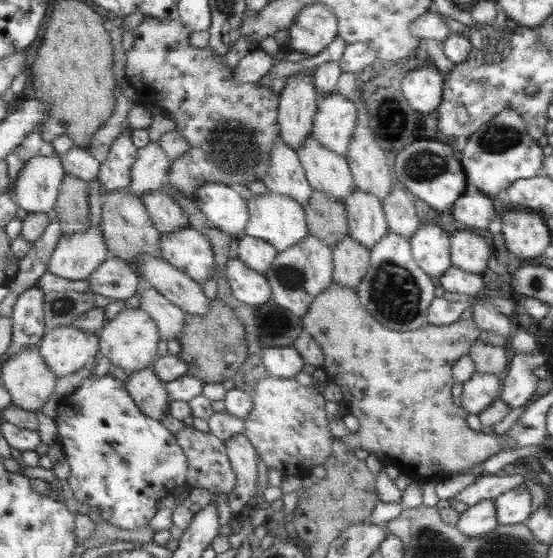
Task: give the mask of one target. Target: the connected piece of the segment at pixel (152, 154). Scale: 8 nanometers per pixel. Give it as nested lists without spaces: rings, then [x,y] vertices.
[[[159,141],[150,142],[138,151],[138,157],[132,168],[131,192],[139,198],[145,193],[163,190],[170,180],[171,159]]]

